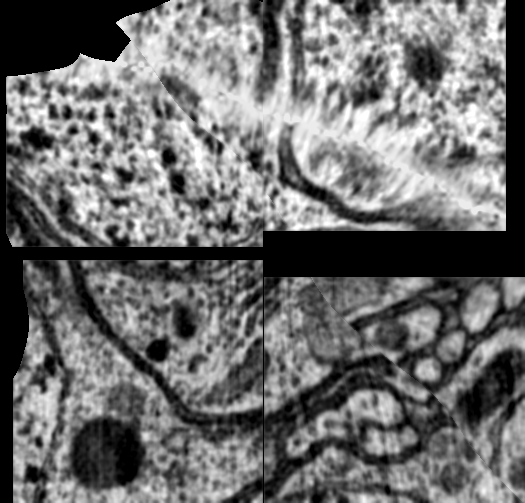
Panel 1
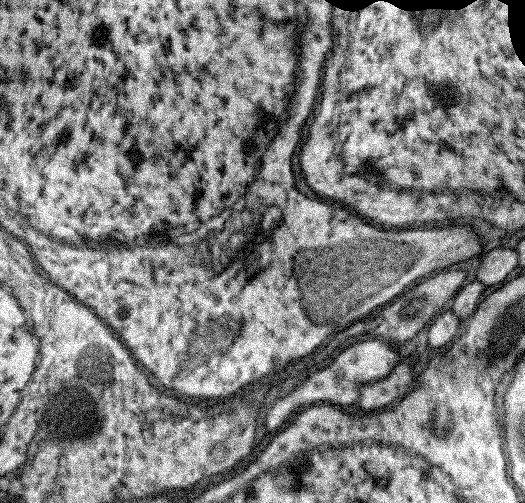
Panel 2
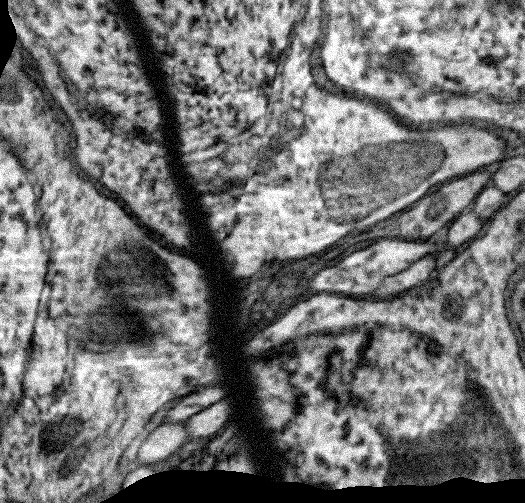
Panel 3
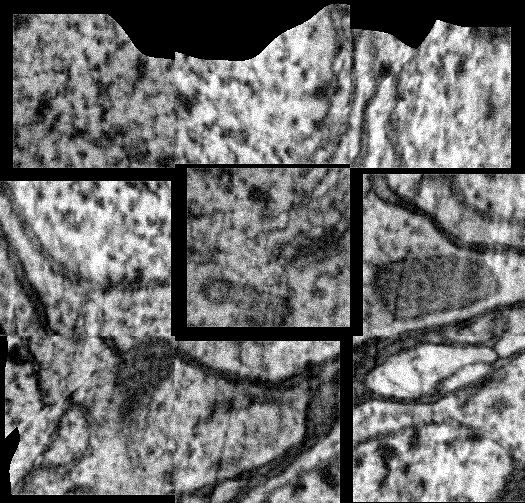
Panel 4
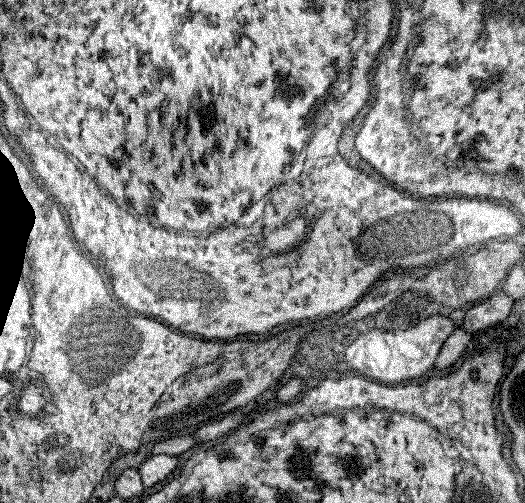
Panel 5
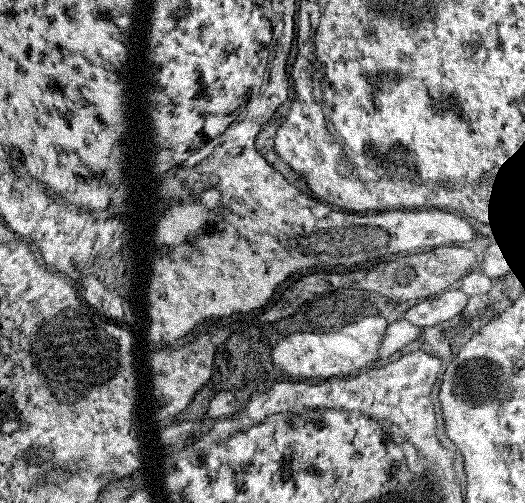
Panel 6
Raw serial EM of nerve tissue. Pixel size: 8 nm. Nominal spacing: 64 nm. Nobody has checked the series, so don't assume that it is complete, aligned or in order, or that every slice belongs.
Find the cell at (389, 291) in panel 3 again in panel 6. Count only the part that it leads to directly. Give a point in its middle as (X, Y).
(403, 332)

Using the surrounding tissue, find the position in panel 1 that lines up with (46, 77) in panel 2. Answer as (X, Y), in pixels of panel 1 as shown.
(75, 112)

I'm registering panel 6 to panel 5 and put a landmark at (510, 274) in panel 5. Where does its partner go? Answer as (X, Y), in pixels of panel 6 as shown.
(459, 276)

